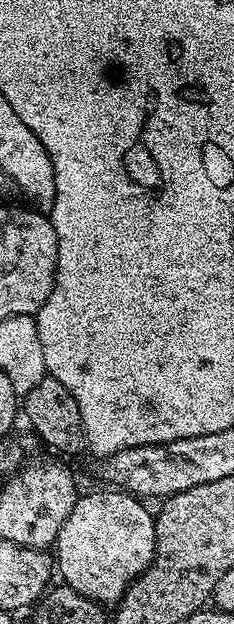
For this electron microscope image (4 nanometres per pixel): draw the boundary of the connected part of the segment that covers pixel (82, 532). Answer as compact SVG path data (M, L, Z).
M107 491L111 492L80 495L53 545L57 572L63 575L62 583L103 606L122 600L129 585L155 557L155 516L152 509L150 512L143 505L146 503L130 492Z

